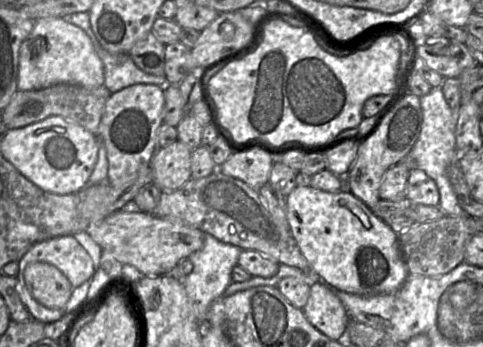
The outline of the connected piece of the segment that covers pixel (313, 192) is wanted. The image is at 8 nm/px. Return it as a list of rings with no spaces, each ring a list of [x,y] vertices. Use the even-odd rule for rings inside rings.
[[[296,186],[286,197],[287,220],[291,233],[312,271],[331,289],[362,296],[395,292],[409,271],[400,251],[398,233],[349,190],[323,191],[310,186]]]

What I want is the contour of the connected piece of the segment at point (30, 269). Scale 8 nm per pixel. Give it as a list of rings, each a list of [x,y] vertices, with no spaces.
[[[45,262],[30,263],[25,268],[24,281],[32,298],[52,309],[64,308],[74,289],[61,271]]]

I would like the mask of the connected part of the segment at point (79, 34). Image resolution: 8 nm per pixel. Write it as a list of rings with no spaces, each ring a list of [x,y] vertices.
[[[47,17],[35,25],[20,47],[17,88],[39,90],[56,84],[96,88],[104,84],[104,64],[89,36],[64,17]]]

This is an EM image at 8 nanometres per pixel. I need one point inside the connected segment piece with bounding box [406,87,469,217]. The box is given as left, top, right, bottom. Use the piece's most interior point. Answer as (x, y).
(435, 150)

